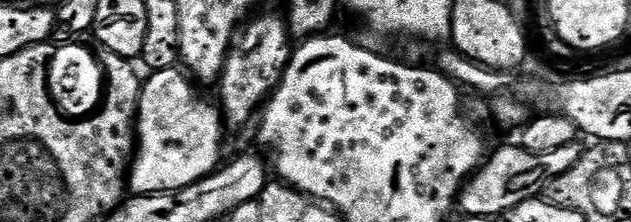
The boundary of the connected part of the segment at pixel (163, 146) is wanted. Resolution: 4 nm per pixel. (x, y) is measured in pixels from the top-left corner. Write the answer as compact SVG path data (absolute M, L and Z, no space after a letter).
M179 67L157 68L151 75L140 90L138 147L130 165L133 191L138 194L173 192L215 172L222 164L220 147L226 133L221 109L196 96L193 81Z

